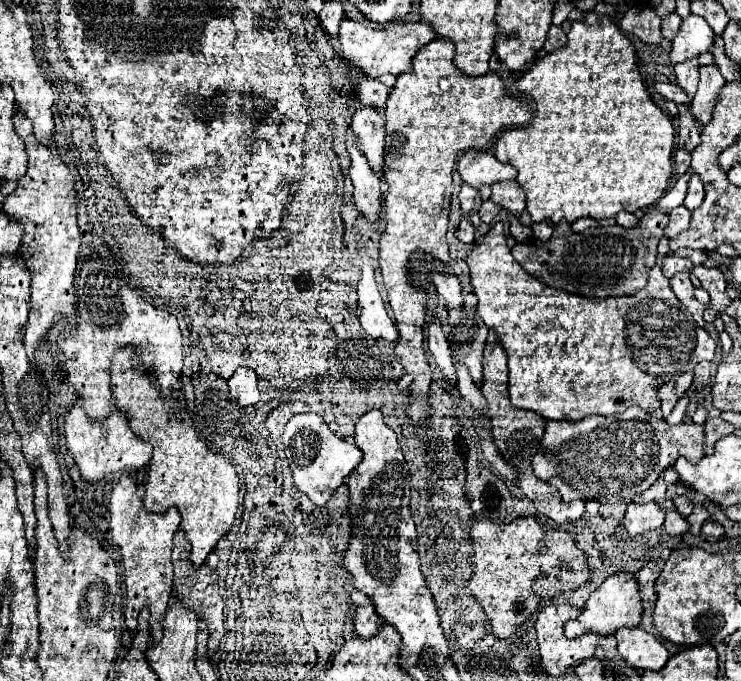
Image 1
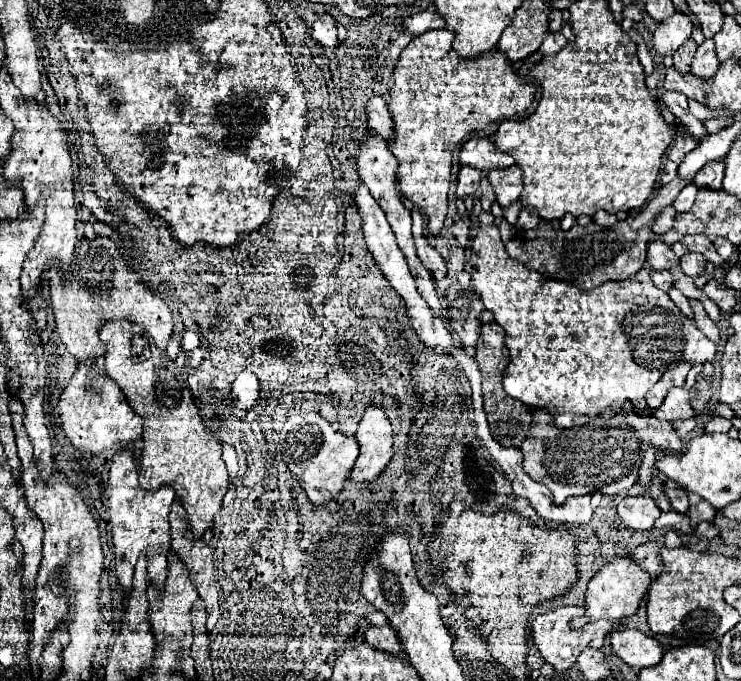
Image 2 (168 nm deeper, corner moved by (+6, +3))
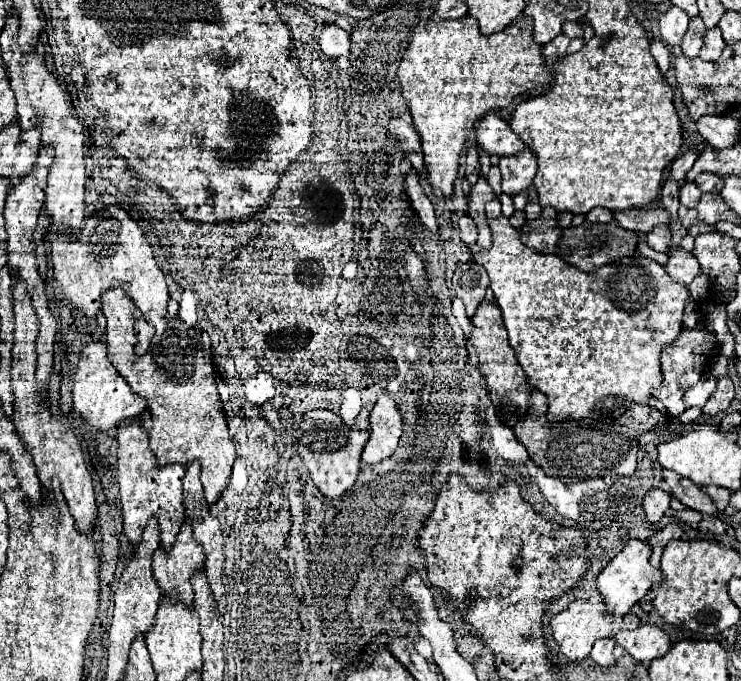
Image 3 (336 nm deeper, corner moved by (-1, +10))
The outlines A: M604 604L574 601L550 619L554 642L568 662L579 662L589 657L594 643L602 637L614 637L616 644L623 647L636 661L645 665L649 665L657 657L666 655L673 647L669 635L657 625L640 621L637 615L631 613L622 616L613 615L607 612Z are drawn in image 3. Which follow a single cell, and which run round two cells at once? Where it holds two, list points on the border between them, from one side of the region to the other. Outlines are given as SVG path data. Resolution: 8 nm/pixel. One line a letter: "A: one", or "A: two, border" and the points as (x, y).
A: two, border (640, 621), (636, 627), (630, 629), (627, 627), (622, 628), (615, 637)

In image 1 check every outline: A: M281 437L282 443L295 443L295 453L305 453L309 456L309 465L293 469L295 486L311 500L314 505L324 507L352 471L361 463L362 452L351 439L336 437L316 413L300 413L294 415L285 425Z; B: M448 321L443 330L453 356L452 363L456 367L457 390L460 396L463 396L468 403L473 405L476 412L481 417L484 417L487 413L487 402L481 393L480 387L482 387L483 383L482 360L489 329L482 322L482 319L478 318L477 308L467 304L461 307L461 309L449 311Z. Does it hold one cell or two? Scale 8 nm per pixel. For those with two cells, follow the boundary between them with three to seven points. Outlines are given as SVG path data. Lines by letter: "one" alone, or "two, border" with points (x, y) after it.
A: one
B: two, border (453, 357), (465, 367), (469, 377), (479, 388)

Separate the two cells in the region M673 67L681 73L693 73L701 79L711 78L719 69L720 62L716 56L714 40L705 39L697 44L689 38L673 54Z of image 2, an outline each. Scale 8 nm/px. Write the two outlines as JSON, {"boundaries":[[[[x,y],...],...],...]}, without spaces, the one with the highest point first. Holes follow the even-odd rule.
{"boundaries":[[[[689,38],[678,48],[677,53],[673,54],[673,67],[681,73],[691,73],[691,61],[698,48],[697,42]]],[[[705,39],[698,48],[691,61],[691,73],[701,79],[711,78],[719,69],[720,62],[716,56],[714,40]]]]}

